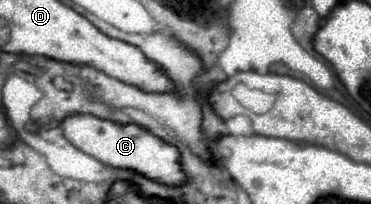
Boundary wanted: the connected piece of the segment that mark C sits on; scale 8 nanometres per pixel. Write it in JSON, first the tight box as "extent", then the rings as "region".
{"extent":[58,114,186,186],"region":[[[72,114],[72,116],[66,116],[58,126],[62,130],[62,136],[72,146],[76,146],[84,154],[90,154],[92,158],[96,158],[108,166],[134,170],[134,172],[138,172],[154,182],[166,184],[166,186],[186,184],[186,174],[180,166],[178,148],[136,124],[116,124],[112,120],[104,120],[104,118],[98,118],[92,114]]]}

